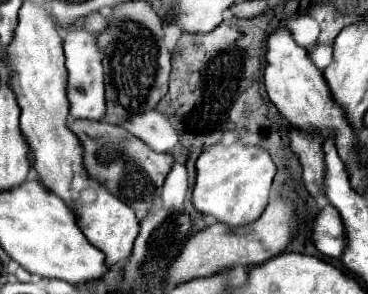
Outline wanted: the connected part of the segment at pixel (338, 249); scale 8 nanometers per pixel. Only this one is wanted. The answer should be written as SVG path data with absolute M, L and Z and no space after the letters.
M331 203L325 205L315 219L313 243L327 257L341 257L347 247L345 225Z

